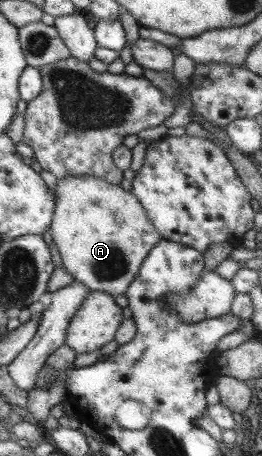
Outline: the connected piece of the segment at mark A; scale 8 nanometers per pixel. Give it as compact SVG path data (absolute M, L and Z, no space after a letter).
M67 176L57 179L53 192L54 208L49 230L60 254L62 268L75 283L89 291L105 292L111 297L123 295L140 270L143 260L156 242L162 239L153 224L147 220L139 200L129 190L123 190L119 184L109 184L95 176Z

